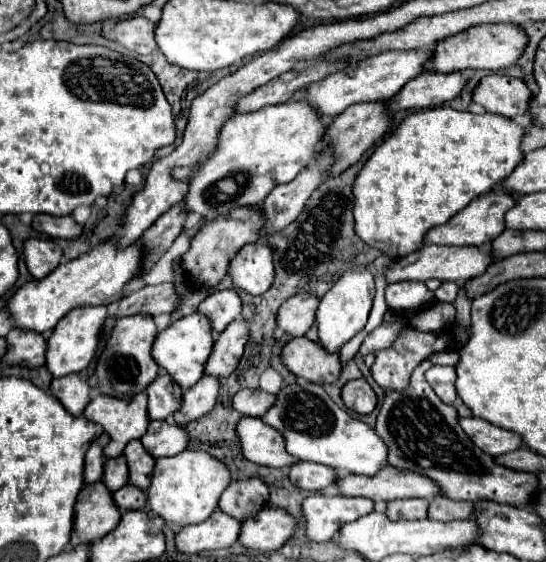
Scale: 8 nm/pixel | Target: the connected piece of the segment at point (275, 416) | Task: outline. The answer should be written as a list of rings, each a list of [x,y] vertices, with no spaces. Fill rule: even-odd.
[[[295,383],[283,387],[275,405],[261,419],[283,433],[287,451],[301,461],[323,463],[337,469],[339,473],[359,475],[375,475],[387,465],[385,441],[367,423],[351,417],[345,409],[341,409],[323,391],[321,385]]]

